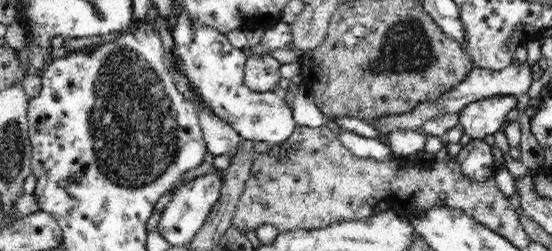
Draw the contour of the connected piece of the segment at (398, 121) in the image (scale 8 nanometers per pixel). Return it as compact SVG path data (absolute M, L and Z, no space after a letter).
M512 62L506 66L506 68L497 71L491 71L474 66L471 72L468 73L458 85L450 90L447 90L447 92L444 93L439 100L424 101L408 113L390 117L380 117L379 120L375 122L375 128L381 133L406 129L415 131L416 128L424 126L428 120L434 120L439 116L446 116L446 114L458 114L467 104L470 104L471 102L482 100L494 95L518 96L522 93L528 93L530 82L532 82L531 69L532 68L528 67L526 62L521 64L514 64Z

